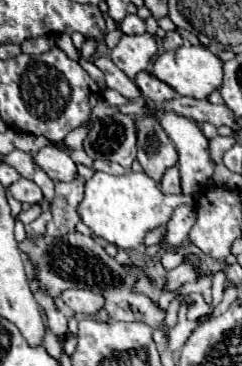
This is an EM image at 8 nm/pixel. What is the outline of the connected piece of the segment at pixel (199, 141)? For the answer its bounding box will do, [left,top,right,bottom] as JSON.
[157,111,213,195]

